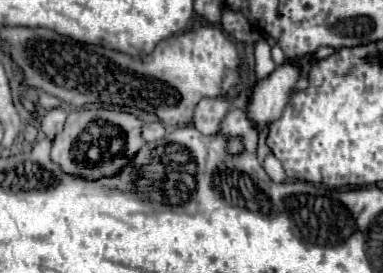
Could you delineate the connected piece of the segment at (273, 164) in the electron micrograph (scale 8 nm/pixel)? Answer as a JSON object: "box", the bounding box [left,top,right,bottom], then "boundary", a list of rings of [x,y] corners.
{"box":[264,153,286,183],"boundary":[[[272,153],[264,159],[264,169],[266,169],[266,173],[270,175],[270,179],[276,181],[276,183],[282,183],[282,181],[286,179],[286,173],[284,173],[282,163],[280,163]]]}

